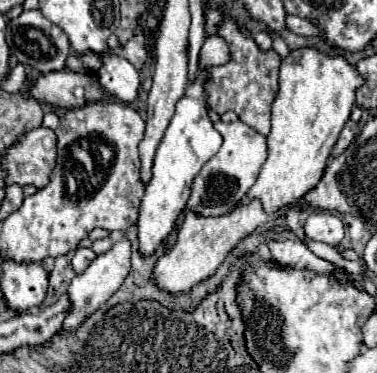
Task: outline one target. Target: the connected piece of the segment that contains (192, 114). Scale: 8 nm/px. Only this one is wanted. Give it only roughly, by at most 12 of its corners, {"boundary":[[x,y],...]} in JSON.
{"boundary":[[207,69],[177,101],[137,221],[151,255],[185,209],[223,137],[209,119]]}

